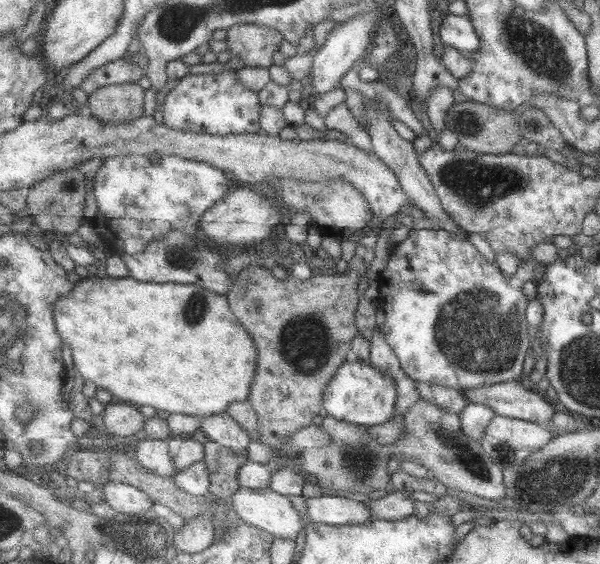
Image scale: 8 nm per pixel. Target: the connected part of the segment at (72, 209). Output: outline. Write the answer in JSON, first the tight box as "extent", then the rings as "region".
{"extent":[29,167,86,237],"region":[[[74,167],[60,171],[44,181],[33,185],[29,190],[30,216],[35,224],[44,230],[53,231],[63,237],[74,234],[84,222],[84,208],[86,208],[86,178],[80,169]]]}

